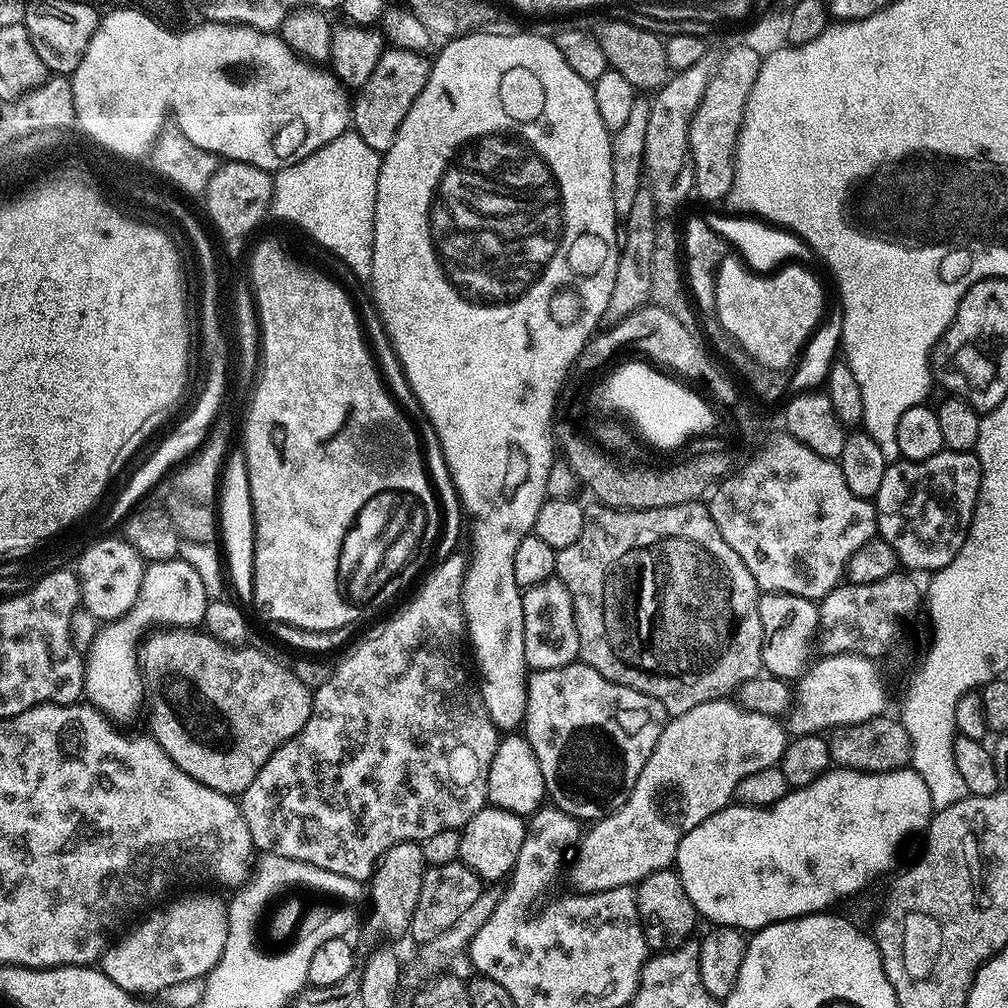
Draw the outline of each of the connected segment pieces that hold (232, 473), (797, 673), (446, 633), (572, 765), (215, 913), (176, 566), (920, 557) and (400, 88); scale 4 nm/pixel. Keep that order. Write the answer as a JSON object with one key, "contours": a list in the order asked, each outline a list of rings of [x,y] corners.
{"contours":[[[[229,455],[222,473],[218,493],[218,536],[222,541],[222,556],[226,561],[226,576],[230,588],[236,591],[235,599],[240,602],[252,600],[252,575],[254,574],[254,538],[256,527],[252,517],[252,499],[250,498],[250,482],[248,481],[248,463],[243,455]]],[[[765,592],[760,597],[758,614],[762,618],[764,631],[763,671],[787,682],[803,676],[814,660],[812,648],[814,652],[818,644],[820,609],[817,601],[785,592]]],[[[456,550],[451,556],[445,556],[427,569],[426,575],[419,581],[420,589],[416,597],[405,608],[400,608],[389,620],[376,624],[360,641],[355,641],[356,649],[328,673],[326,682],[312,693],[312,709],[310,718],[306,718],[306,726],[290,738],[258,770],[258,778],[246,786],[246,790],[238,797],[240,813],[246,818],[253,844],[261,853],[282,858],[294,858],[298,862],[308,862],[320,866],[322,870],[330,870],[334,874],[342,874],[357,882],[368,882],[372,879],[376,865],[390,850],[390,846],[398,846],[402,842],[422,842],[430,838],[430,834],[438,834],[438,830],[460,830],[488,804],[488,775],[490,762],[494,762],[496,748],[502,739],[501,729],[490,718],[486,710],[486,702],[482,698],[477,681],[468,677],[468,668],[464,665],[466,656],[466,633],[468,623],[465,620],[463,602],[464,584],[469,572],[469,557]]],[[[577,662],[554,670],[533,671],[527,677],[528,701],[522,735],[530,742],[542,766],[547,799],[566,814],[581,822],[595,822],[618,810],[626,802],[642,766],[650,758],[658,738],[670,717],[658,698],[650,698],[630,686],[622,686],[602,678],[589,664]]],[[[188,896],[174,901],[165,912],[155,912],[149,920],[141,919],[127,935],[117,939],[98,961],[110,982],[133,994],[164,992],[187,979],[207,977],[226,946],[228,906],[223,899]]],[[[179,558],[151,561],[145,567],[142,590],[138,592],[134,606],[121,620],[105,623],[91,642],[84,665],[84,696],[87,703],[117,721],[134,715],[136,707],[141,707],[144,699],[144,683],[140,680],[138,661],[138,643],[143,632],[157,624],[203,625],[209,599],[206,586],[202,586],[202,578],[198,578],[198,570],[194,570],[190,562]]],[[[975,451],[949,452],[934,454],[934,458],[925,460],[899,459],[889,463],[882,474],[882,486],[874,498],[876,505],[876,531],[879,539],[890,542],[890,546],[905,569],[917,568],[920,572],[931,574],[937,568],[946,567],[962,550],[962,542],[972,524],[972,511],[976,508],[976,499],[980,489],[982,470]]],[[[395,46],[385,47],[378,58],[378,66],[374,66],[366,86],[355,93],[351,101],[351,127],[374,151],[381,154],[394,146],[394,138],[398,138],[398,126],[402,126],[402,118],[410,114],[410,106],[414,106],[414,98],[422,94],[422,86],[426,86],[426,78],[432,69],[429,57],[419,52],[402,50]]]]}

